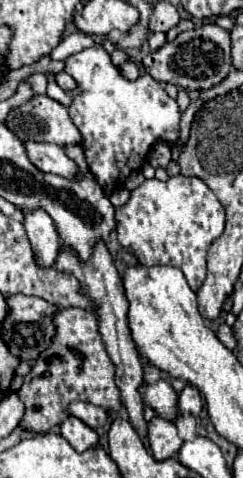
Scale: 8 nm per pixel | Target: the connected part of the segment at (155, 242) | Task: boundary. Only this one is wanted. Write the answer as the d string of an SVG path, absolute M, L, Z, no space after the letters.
M183 174L169 176L167 182L161 182L157 178L145 180L139 188L135 188L131 192L131 198L127 200L127 204L117 208L115 218L117 218L119 244L127 246L135 254L139 264L143 264L143 266L177 266L185 274L189 288L193 292L197 292L205 280L205 272L207 272L205 258L207 258L209 246L225 230L225 208L221 206L217 196L209 190L209 186L203 180L187 178Z

